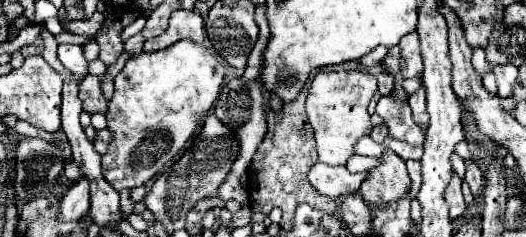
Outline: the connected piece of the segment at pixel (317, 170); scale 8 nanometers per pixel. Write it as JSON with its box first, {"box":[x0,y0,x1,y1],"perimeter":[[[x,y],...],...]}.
{"box":[308,163,368,199],"perimeter":[[[316,163],[310,169],[308,179],[318,193],[332,199],[342,199],[358,193],[362,181],[368,179],[368,173],[350,173],[346,167],[328,167],[324,163]]]}

